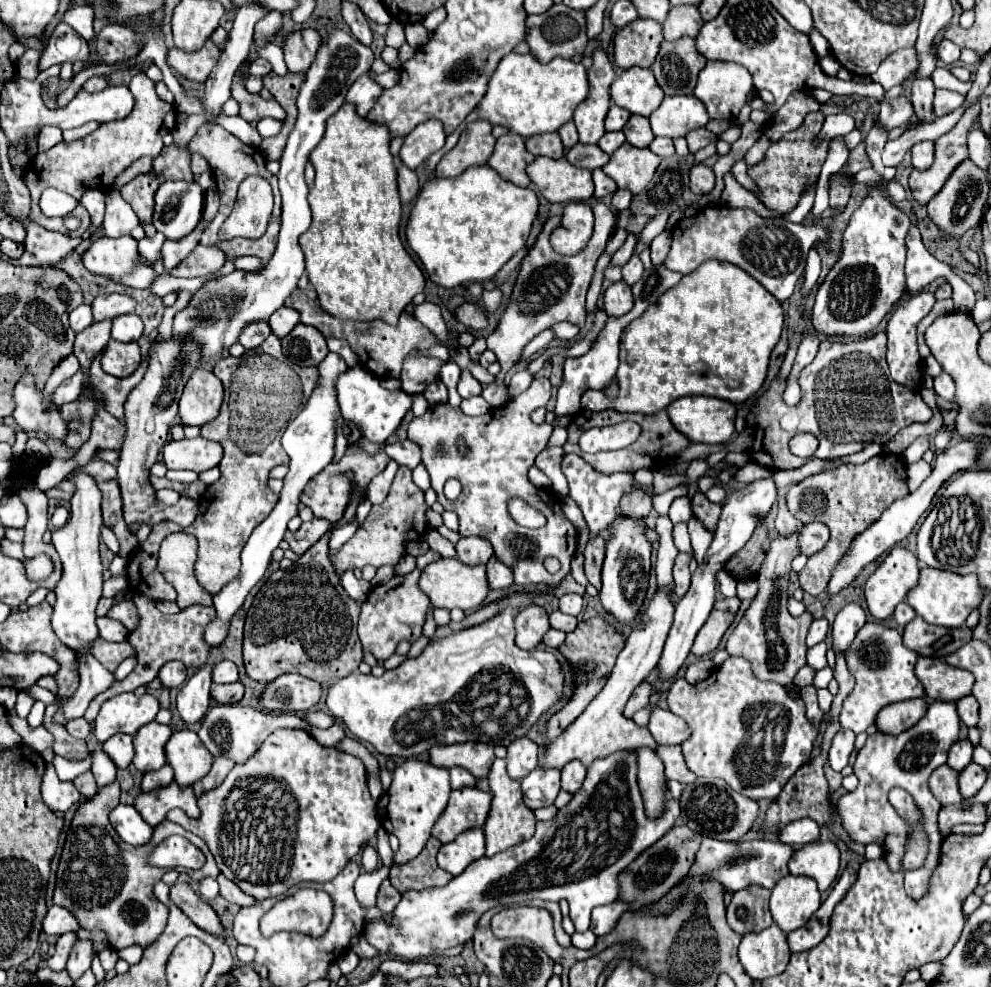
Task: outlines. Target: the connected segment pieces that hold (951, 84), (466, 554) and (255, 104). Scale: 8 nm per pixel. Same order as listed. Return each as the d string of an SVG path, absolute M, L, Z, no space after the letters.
M937 67L935 69L935 87L943 87L943 89L951 89L957 93L967 93L971 89L971 81L969 83L961 83L957 77L951 75L951 71L947 67Z
M461 537L457 547L457 559L465 565L485 565L493 557L493 547L481 537Z
M233 79L233 89L231 89L233 99L239 101L241 105L241 117L245 121L259 121L263 117L273 117L273 119L285 119L285 111L281 105L275 103L275 99L265 101L261 95L249 95L241 79Z

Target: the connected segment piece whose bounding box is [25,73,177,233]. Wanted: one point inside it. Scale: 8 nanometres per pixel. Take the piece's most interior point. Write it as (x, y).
(93, 161)

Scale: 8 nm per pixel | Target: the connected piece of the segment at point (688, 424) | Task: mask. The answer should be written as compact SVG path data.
M681 397L667 407L667 413L675 429L693 443L727 443L735 433L735 405L717 397Z

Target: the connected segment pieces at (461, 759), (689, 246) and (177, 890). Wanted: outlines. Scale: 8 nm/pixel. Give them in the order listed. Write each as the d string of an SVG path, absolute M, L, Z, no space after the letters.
M455 743L455 745L437 745L429 749L429 763L437 767L463 767L477 779L487 777L493 763L493 745L487 743Z
M715 205L701 209L695 217L681 221L673 229L673 243L665 265L687 275L709 259L729 261L747 271L779 301L785 301L791 297L795 283L803 275L809 249L823 237L829 237L829 229L825 227L805 227L783 219L763 219L749 209Z
M175 883L171 887L171 901L203 931L215 935L215 937L223 937L225 935L225 927L221 925L219 915L215 913L215 909L203 901L195 889L189 883Z

